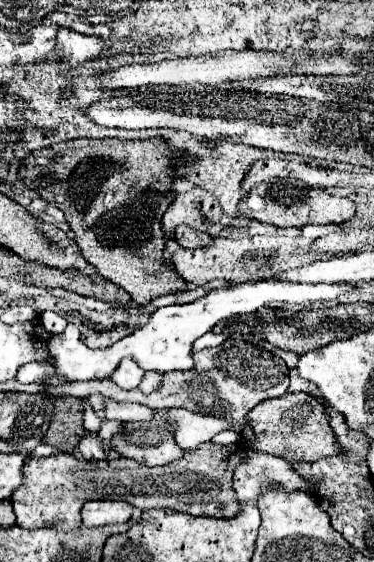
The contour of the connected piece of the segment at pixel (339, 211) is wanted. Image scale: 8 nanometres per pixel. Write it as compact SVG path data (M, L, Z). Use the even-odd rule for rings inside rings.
M276 180L276 182L262 182L254 186L240 202L240 214L254 218L258 222L290 228L290 226L306 226L306 224L340 224L354 216L354 202L350 198L336 198L326 190L314 190L300 180Z

